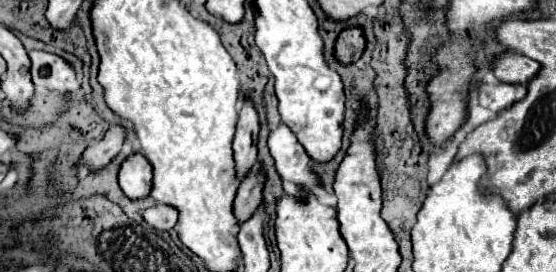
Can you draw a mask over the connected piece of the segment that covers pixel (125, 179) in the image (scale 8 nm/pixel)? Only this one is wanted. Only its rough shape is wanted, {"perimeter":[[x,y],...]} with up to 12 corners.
{"perimeter":[[131,154],[119,184],[131,200],[147,198],[153,172],[147,158]]}

